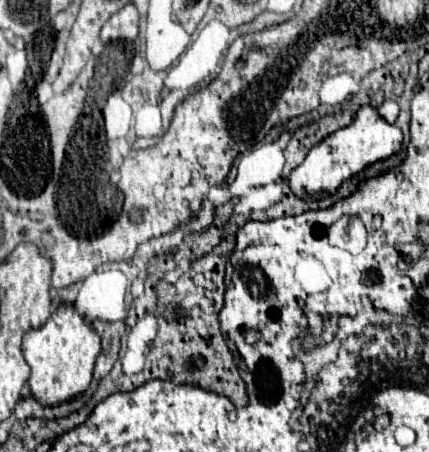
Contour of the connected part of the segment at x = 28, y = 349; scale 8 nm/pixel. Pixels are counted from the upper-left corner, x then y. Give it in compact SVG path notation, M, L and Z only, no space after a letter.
M57 305L47 323L35 331L29 331L23 339L23 357L31 367L29 389L33 399L43 407L57 407L83 395L89 389L99 353L101 343L91 325L79 317L73 305Z

